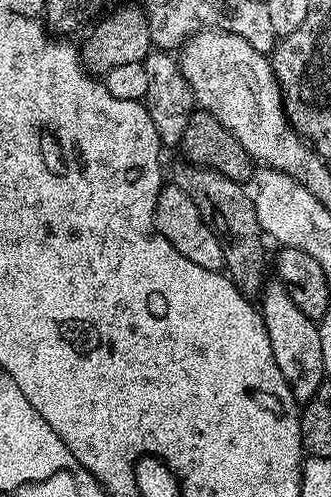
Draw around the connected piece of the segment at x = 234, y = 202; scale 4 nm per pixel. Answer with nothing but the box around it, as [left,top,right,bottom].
[170,160,265,300]

